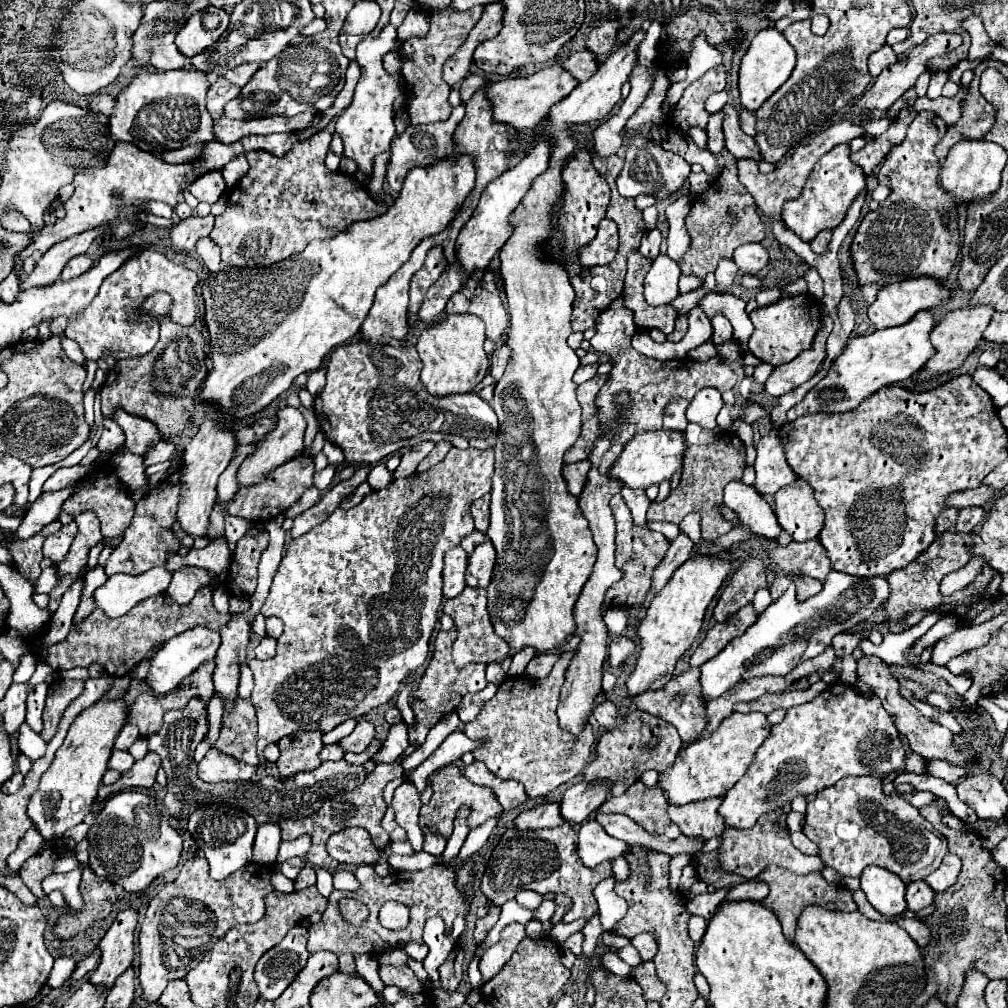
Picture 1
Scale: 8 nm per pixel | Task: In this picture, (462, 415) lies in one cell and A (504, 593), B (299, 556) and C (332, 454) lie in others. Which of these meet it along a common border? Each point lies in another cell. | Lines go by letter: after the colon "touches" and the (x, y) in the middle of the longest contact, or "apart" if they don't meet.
A: touches (498, 422)
B: touches (472, 447)
C: touches (338, 448)

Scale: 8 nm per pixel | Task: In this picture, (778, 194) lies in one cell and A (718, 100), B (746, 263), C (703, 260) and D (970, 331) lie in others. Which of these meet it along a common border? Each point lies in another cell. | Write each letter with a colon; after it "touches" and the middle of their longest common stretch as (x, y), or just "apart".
A: apart
B: apart
C: touches (744, 185)
D: apart

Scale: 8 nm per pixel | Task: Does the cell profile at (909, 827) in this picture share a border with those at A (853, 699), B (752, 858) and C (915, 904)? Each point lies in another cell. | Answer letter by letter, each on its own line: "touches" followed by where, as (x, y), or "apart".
A: touches (842, 778)
B: touches (821, 859)
C: touches (914, 880)

